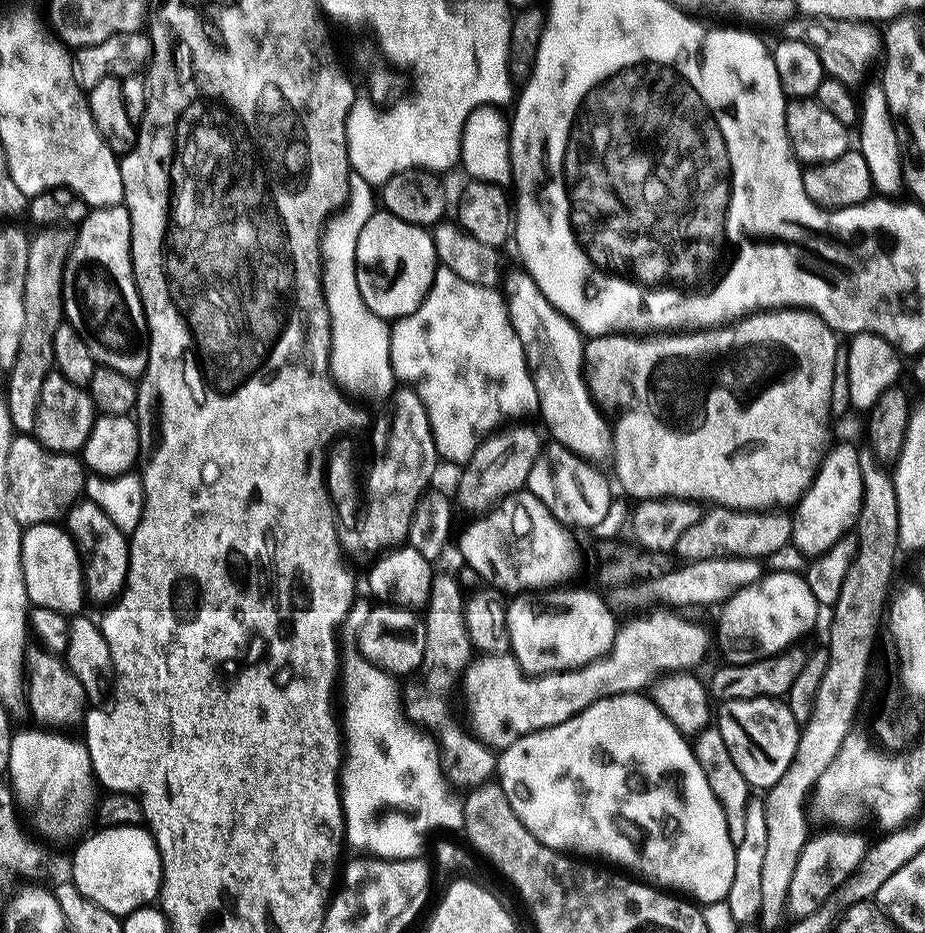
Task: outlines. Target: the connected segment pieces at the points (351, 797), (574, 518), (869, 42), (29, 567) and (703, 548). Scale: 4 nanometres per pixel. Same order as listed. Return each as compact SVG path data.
M353 599L338 629L338 700L344 703L342 716L342 763L340 803L344 805L344 826L349 845L387 860L415 860L424 848L424 839L439 828L463 829L464 801L448 793L446 768L435 736L413 722L402 710L402 692L397 677L374 666L356 646L356 636L366 622L369 601Z
M548 442L543 445L539 455L537 455L533 462L526 488L527 491L532 492L539 498L559 520L564 521L569 528L573 530L579 530L579 528L596 528L607 518L608 511L612 508L613 488L610 480L610 485L608 485L607 478L596 468L599 467L593 461L585 459L578 452L573 452L566 445L557 442Z
M793 18L783 25L783 35L789 40L805 40L818 54L825 73L831 79L856 86L859 80L869 79L872 63L882 56L882 32L875 23L866 20L835 20L834 18Z
M56 522L27 525L20 537L20 557L29 605L58 610L66 617L71 617L83 609L80 607L86 604L84 566L80 562L76 541L67 527Z
M709 507L688 530L683 531L674 549L681 561L737 556L739 560L770 558L792 543L792 518L787 511L739 512L736 508Z

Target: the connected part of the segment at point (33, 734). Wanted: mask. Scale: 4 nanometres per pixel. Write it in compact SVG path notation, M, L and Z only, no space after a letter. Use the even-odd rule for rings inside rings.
M40 726L32 727L36 728L28 728L25 732L16 730L12 733L6 779L12 783L12 792L17 800L15 803L23 815L24 812L28 815L33 828L31 831L37 837L45 836L46 839L57 840L60 844L66 843L67 840L79 841L89 831L88 823L93 823L94 813L98 807L98 795L96 796L98 781L92 772L88 748L83 739L76 737L75 740L72 734L65 734L60 730L45 730Z

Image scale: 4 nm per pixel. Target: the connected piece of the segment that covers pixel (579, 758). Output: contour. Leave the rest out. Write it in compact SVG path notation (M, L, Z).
M626 692L617 696L607 696L586 706L586 710L574 714L566 722L558 722L558 726L543 728L518 738L518 742L514 742L499 753L495 775L510 806L514 806L514 814L518 814L522 826L526 826L526 830L530 830L530 834L534 834L534 838L538 838L538 842L542 842L547 848L565 854L575 854L580 858L595 858L597 861L607 862L633 877L643 878L661 890L691 898L700 906L727 901L730 882L734 882L734 858L737 846L730 838L728 819L718 798L714 798L714 790L710 790L710 782L706 782L706 774L702 774L702 766L698 766L698 758L692 752L691 743L684 733L677 730L674 722L670 722L670 718L666 718L666 714L658 710L651 695Z

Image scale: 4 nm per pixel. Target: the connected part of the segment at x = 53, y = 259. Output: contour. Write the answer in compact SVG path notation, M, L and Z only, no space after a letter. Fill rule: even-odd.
M44 226L37 236L28 241L28 265L26 266L26 326L22 329L22 346L18 346L18 358L12 371L7 373L8 413L13 429L20 434L36 431L38 394L42 394L42 382L54 368L54 330L64 320L64 267L76 233L70 227Z

